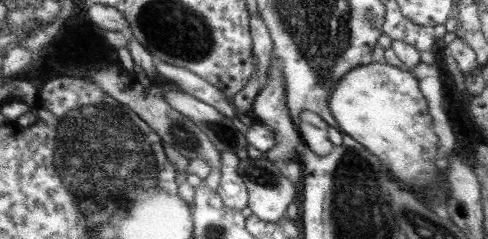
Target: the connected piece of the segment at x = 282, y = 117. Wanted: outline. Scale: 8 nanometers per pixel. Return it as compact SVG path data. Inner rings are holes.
M274 57L268 71L268 83L255 97L251 110L260 119L260 123L274 133L274 139L278 141L274 147L262 153L266 159L275 164L294 159L296 146L302 139L287 106L284 73L280 69L280 62Z

